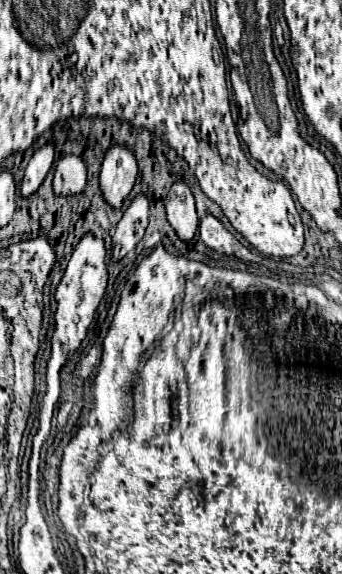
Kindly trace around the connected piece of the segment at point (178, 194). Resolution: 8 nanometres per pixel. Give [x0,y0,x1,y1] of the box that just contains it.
[165,183,199,241]

